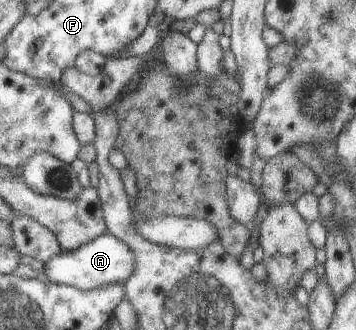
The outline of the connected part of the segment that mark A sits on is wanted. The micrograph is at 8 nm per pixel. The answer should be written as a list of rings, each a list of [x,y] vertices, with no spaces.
[[[103,233],[95,239],[69,251],[60,251],[43,262],[43,279],[54,284],[70,286],[75,290],[96,290],[124,281],[133,273],[133,254],[125,244],[112,235]]]

